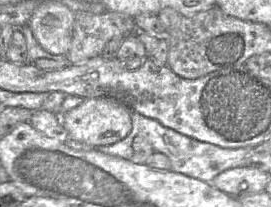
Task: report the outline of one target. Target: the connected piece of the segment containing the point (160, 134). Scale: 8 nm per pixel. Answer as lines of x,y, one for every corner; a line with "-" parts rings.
132,111
132,129
123,140
111,145
90,145
74,139
67,139
65,144
72,149
82,151
99,151
111,156
120,157
126,160
132,160
134,151
132,147
135,136
139,133
145,134
150,141
155,152
163,153
171,162
171,170
186,176
199,179
204,182
212,183
213,179
220,173
245,166
245,161
253,148
223,148
209,142
199,141
197,139
183,135
172,128
163,126
155,119
145,117
142,114

